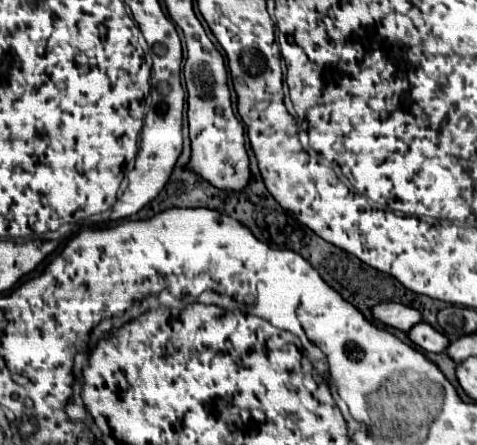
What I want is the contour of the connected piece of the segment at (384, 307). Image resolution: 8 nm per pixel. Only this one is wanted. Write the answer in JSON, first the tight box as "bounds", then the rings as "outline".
{"bounds":[372,302,422,332],"outline":[[[398,302],[378,304],[372,308],[372,314],[386,326],[392,326],[392,328],[398,328],[404,332],[408,332],[418,322],[422,322],[422,314],[416,308],[410,308],[410,306],[398,304]]]}

